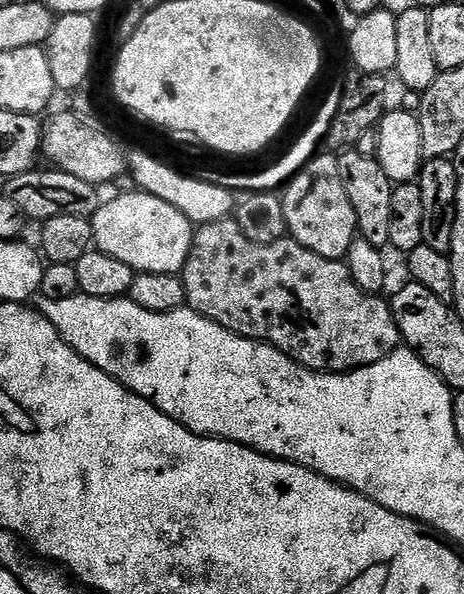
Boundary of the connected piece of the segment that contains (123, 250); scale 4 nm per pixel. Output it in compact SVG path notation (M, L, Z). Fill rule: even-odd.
M130 190L124 196L115 196L111 201L100 203L94 216L90 217L95 231L98 251L118 258L125 266L134 268L136 273L153 274L182 273L189 258L193 225L169 202L153 198L153 194L142 190Z

